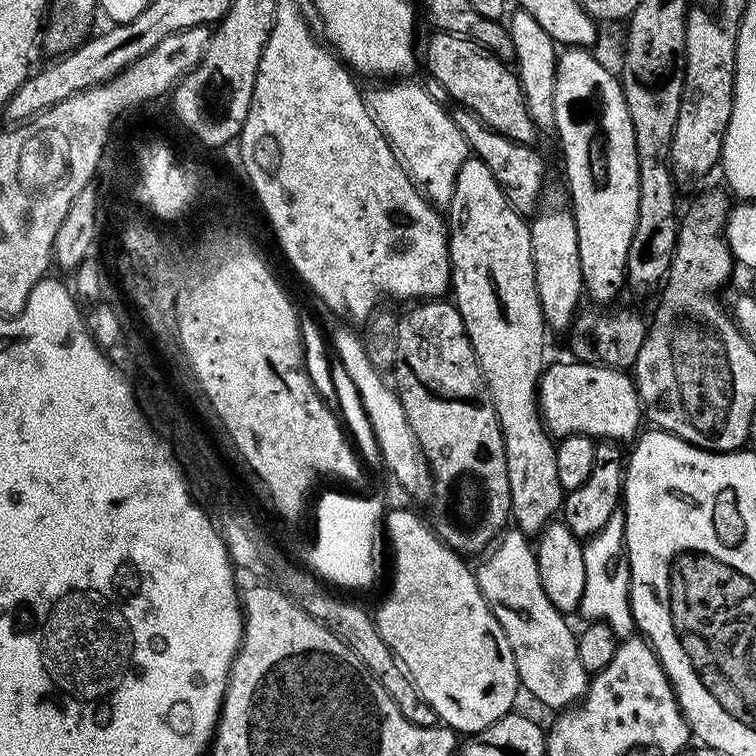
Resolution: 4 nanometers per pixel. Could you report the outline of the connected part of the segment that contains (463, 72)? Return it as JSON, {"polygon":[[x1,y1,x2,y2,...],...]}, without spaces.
{"polygon":[[439,30,431,33,433,36,428,40,428,49,424,52,424,60,428,63,428,72,456,99,455,103,461,108,468,108,474,115,498,134,506,138,516,140,519,144,532,144,538,129,527,110,527,102,524,100,523,90,520,86,520,77,505,61,487,52,482,46,470,42,461,36,446,34]]}

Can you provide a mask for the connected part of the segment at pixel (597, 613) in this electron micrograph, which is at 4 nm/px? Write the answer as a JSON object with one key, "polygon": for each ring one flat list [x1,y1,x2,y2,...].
{"polygon":[[617,511,610,516,606,526,602,530,591,537,583,547,584,549,584,566,585,566,585,582,583,598,581,600,580,612,588,616,587,619,604,621,610,627,614,635,618,638,633,635,635,631,635,620,632,614,631,604,629,602,629,586,631,580,629,578,629,562,624,547,625,518,621,511]]}

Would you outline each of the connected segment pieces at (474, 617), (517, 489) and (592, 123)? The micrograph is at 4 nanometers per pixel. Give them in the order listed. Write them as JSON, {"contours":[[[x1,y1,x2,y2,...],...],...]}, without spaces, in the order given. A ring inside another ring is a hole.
{"contours":[[[396,508,389,516,387,513,386,536,387,539,388,536,392,539,392,589,389,590,388,597,381,602,380,609,374,612,375,626,381,634,381,638,385,640,389,651,395,657,396,663,400,665,415,688,417,697,430,707,431,715,435,718,437,716,440,719,437,721,441,725,451,728,457,734,478,734,483,728,493,724,498,718,502,718,517,707,516,691,520,692,522,687,518,670,515,668,514,654,511,652,510,643,507,642,506,634,503,633,498,618,491,612,491,608,487,605,486,598,478,586,475,571,464,565,465,557,461,553,448,547,425,521,424,524,408,508]],[[478,158,467,159,458,170,453,196,446,205,450,292,451,295,456,295,454,303,462,314,466,334,470,338,480,372,490,390,492,405,504,435,506,474,510,478,511,519,521,532,539,534,561,511,566,491,558,478,557,445,545,425,538,399,540,378,546,367,546,323,535,284,529,225,529,221,510,206,506,194,500,189,488,167]],[[568,46,559,53,554,82,555,135,560,135,560,148,564,151,564,176,568,179,568,196,572,199,570,211,576,220,578,255,584,279,583,291,600,306,608,306,626,284,628,251,638,226,640,201,640,159,636,149,634,122,626,106,624,85,600,60,591,56,584,46]]]}

